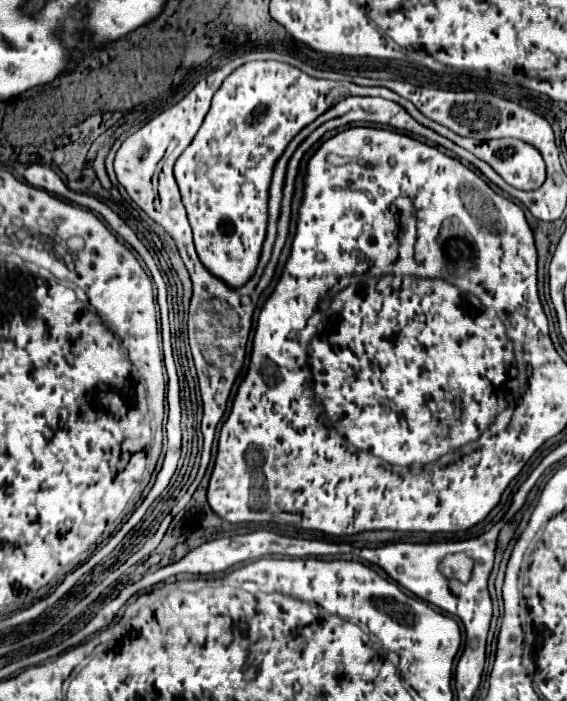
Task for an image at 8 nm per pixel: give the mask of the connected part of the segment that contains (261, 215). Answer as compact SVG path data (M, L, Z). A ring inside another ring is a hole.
M288 60L284 62L253 61L236 68L222 82L216 96L212 98L212 108L204 118L200 132L194 136L192 144L180 154L174 164L174 176L182 194L182 204L188 212L200 262L212 276L220 278L230 288L242 288L256 272L262 244L266 238L268 188L272 182L274 164L284 154L290 140L304 126L314 122L320 114L324 114L348 96L348 84L330 82L330 70L326 70L326 78L323 78L328 80L318 80L318 76L312 76L312 70L304 74L302 70L294 68L296 64Z

